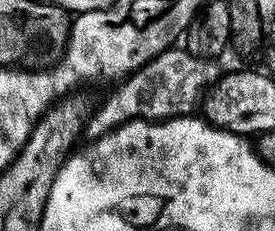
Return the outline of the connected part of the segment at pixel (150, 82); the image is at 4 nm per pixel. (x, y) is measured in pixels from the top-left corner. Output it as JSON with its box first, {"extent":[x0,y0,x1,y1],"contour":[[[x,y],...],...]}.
{"extent":[96,48,222,132],"contour":[[[180,48],[164,50],[123,79],[124,95],[120,98],[120,106],[112,111],[102,111],[96,122],[101,126],[101,131],[107,132],[129,120],[167,120],[175,114],[187,115],[191,111],[188,109],[195,102],[197,105],[206,88],[220,77],[222,70],[216,65],[215,61],[196,58]]]}

